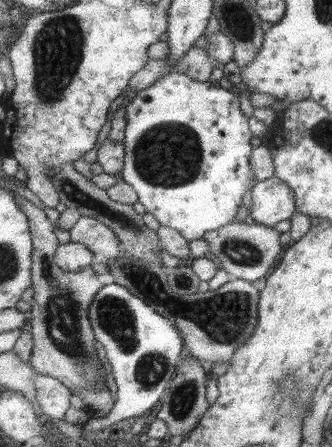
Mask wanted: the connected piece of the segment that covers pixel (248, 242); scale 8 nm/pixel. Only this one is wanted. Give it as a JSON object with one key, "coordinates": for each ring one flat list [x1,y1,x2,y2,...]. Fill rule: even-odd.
{"coordinates":[[234,221,222,229,208,233,204,239,210,242,210,252,220,259,228,273,249,282,266,277,284,249,280,243,280,233,273,227,258,223]]}

